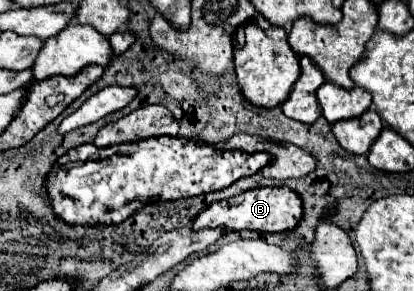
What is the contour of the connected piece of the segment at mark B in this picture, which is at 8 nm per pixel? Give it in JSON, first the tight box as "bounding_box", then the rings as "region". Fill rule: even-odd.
{"bounding_box":[193,187,301,231],"region":[[[257,187],[257,189],[249,189],[241,195],[235,195],[231,199],[219,201],[219,203],[211,203],[207,207],[207,211],[201,211],[201,215],[197,215],[197,219],[193,219],[193,229],[201,229],[201,227],[225,227],[227,231],[287,231],[293,229],[297,225],[297,221],[301,219],[301,199],[295,191],[291,191],[289,187]]]}

